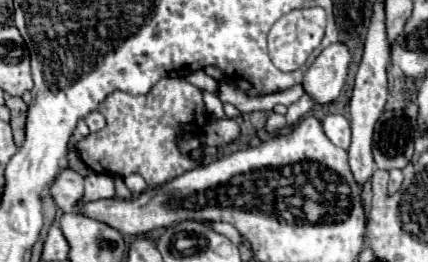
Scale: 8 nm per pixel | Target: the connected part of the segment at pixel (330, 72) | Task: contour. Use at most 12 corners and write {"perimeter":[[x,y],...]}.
{"perimeter":[[326,47],[302,83],[318,105],[332,103],[346,83],[350,51]]}

